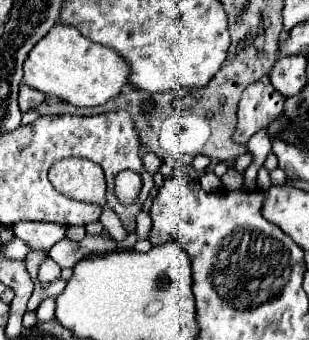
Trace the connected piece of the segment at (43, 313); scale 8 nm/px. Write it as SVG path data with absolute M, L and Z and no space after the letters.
M46 298L46 300L38 306L36 318L38 318L38 322L46 322L46 320L52 320L52 318L54 318L54 298Z

